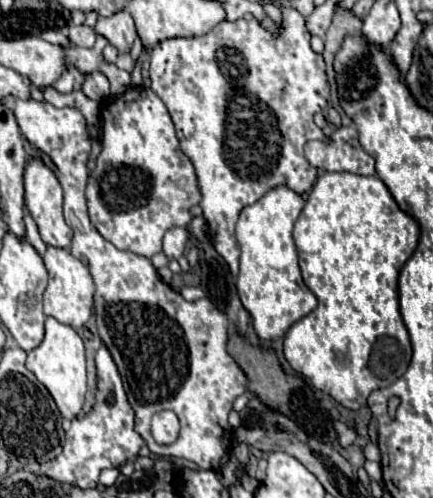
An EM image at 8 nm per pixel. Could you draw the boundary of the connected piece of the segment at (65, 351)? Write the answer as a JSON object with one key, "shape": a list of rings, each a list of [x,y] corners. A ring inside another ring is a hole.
{"shape":[[[46,318],[46,336],[38,348],[28,352],[26,368],[48,388],[62,418],[74,420],[74,416],[82,412],[86,400],[86,356],[84,342],[74,328],[60,324],[54,318]]]}

